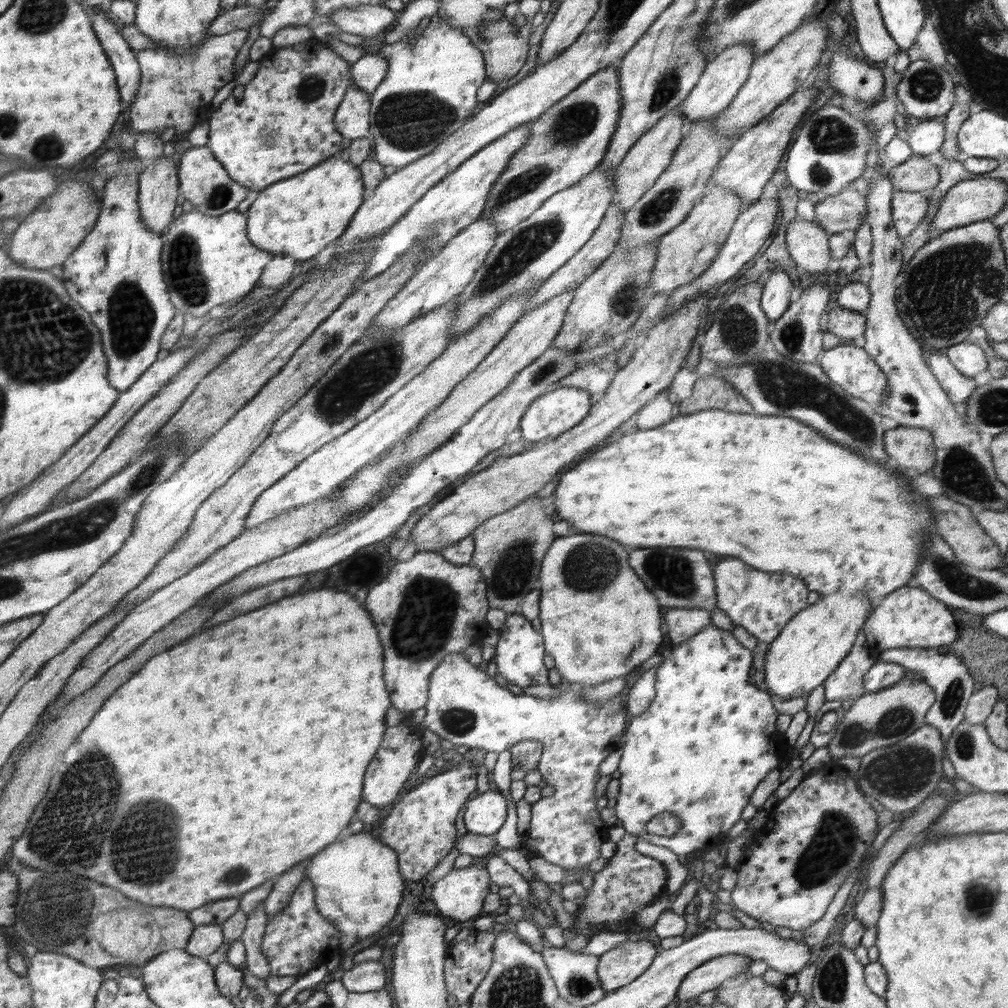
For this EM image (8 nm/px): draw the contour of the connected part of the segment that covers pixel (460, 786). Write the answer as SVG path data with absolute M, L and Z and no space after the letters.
M457 759L458 764L453 768L438 772L402 795L400 802L388 808L381 822L370 830L378 840L399 853L399 870L410 882L419 882L448 856L456 840L456 816L476 790L476 774L470 760Z

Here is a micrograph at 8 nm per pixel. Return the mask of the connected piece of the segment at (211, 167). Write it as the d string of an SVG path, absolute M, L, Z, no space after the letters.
M209 145L192 147L183 155L179 168L181 178L181 193L189 200L194 209L213 217L224 216L234 211L234 208L248 196L250 189L237 183L231 177L227 167L215 155Z

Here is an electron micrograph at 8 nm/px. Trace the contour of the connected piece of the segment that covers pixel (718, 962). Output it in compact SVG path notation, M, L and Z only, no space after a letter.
M726 954L704 962L684 978L679 988L679 1000L695 1000L703 992L717 989L728 978L734 978L750 968L752 957L740 954Z

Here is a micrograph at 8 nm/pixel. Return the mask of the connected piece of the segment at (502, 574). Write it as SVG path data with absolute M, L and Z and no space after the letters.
M529 497L520 505L505 511L502 514L490 518L483 522L471 537L475 539L475 552L471 558L471 565L484 570L484 578L488 578L488 586L492 586L492 594L487 594L487 598L492 598L492 608L501 608L507 614L519 612L519 607L523 600L532 590L532 584L538 580L540 574L540 564L544 554L554 544L554 532L552 532L552 521L548 522L548 516L542 508L542 499Z

